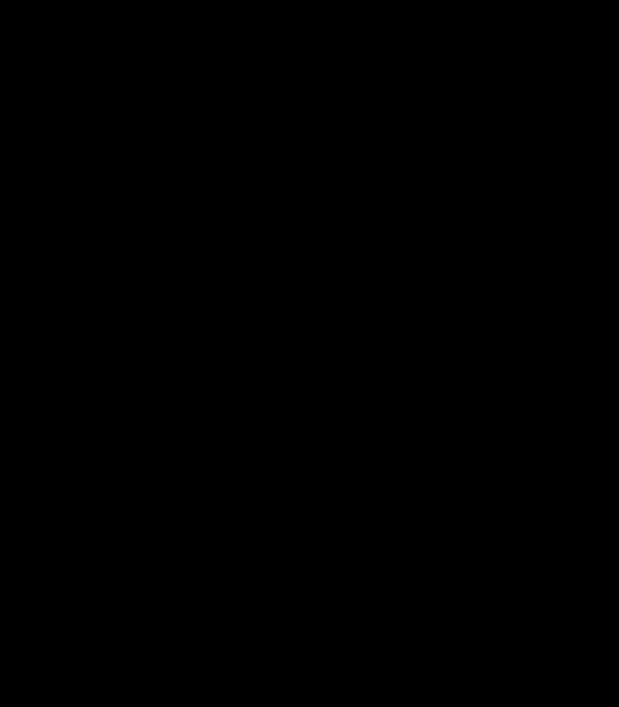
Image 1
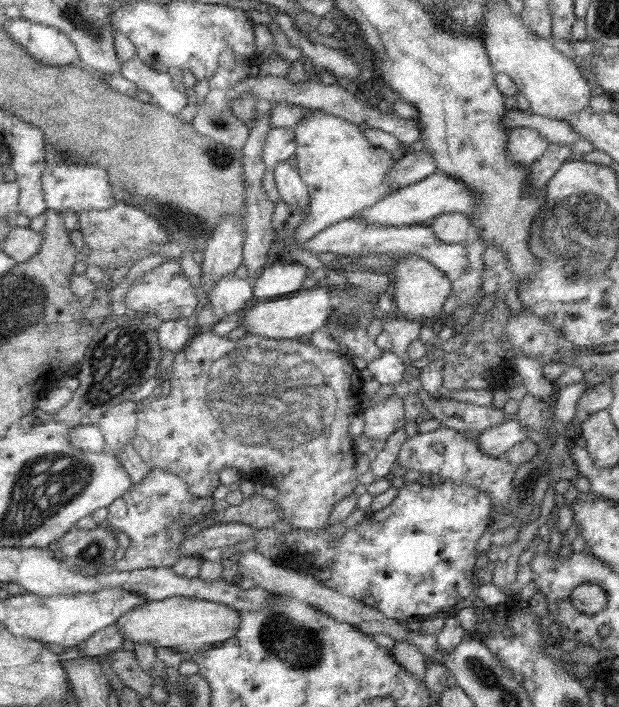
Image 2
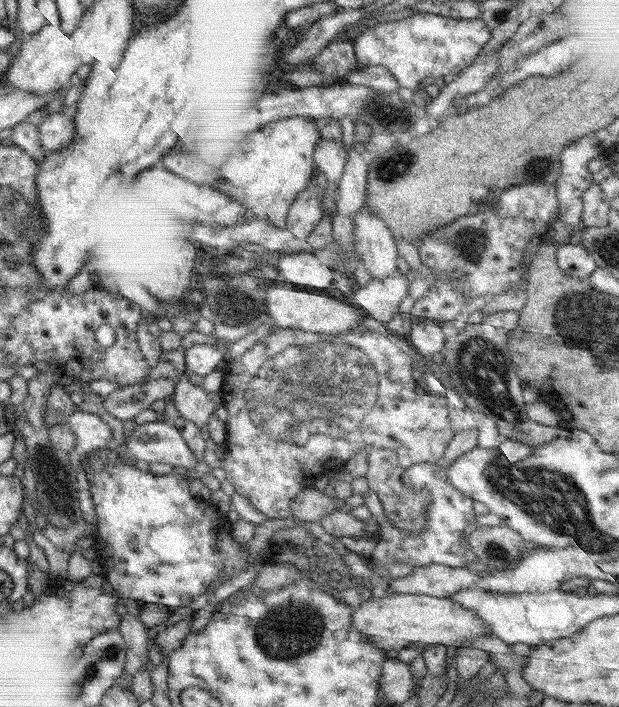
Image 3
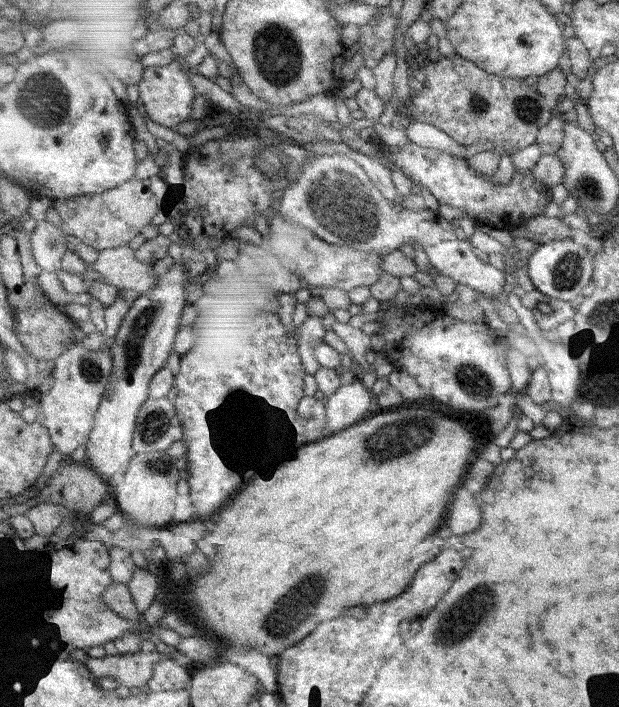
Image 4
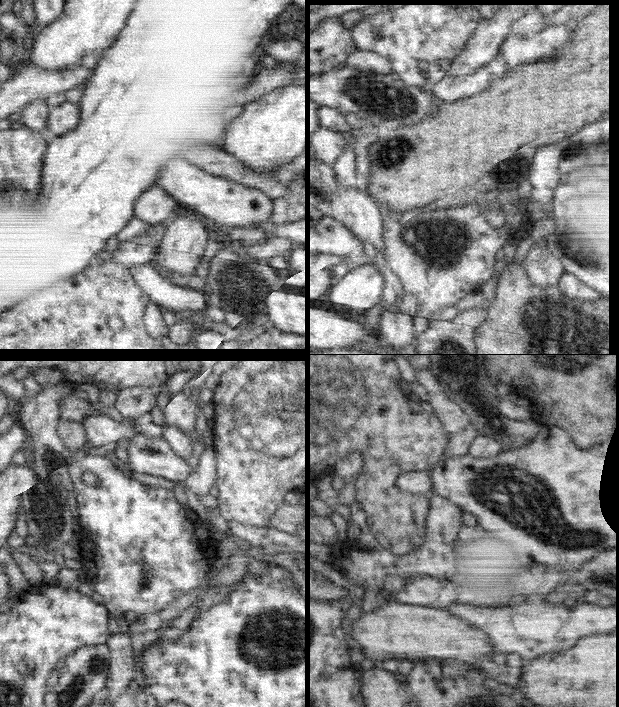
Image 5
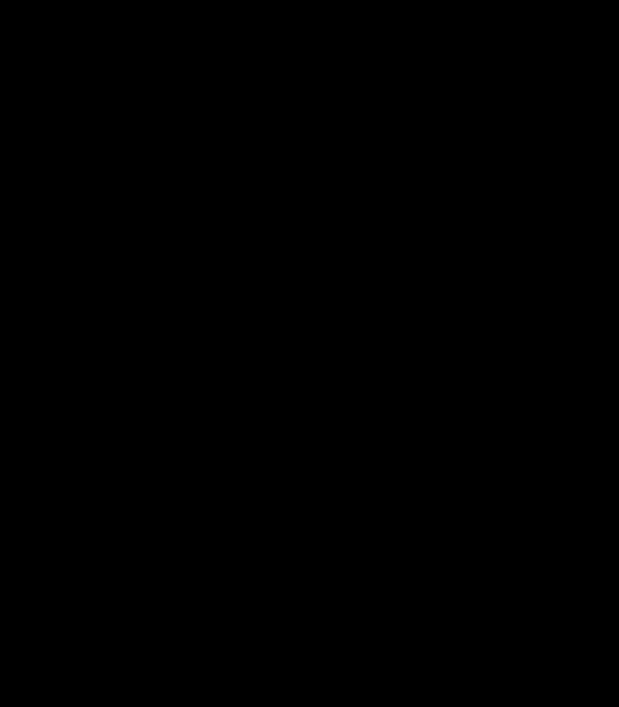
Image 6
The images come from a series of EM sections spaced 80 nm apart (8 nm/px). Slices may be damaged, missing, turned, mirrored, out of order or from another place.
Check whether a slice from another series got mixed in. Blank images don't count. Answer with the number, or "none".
4

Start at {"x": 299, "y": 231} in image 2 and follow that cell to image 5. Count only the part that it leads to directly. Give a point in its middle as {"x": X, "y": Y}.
{"x": 278, "y": 125}

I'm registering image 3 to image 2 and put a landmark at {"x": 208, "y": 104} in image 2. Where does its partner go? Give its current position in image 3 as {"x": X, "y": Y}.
{"x": 397, "y": 114}

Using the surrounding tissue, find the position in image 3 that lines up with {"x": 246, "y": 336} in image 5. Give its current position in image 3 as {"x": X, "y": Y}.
{"x": 255, "y": 335}

